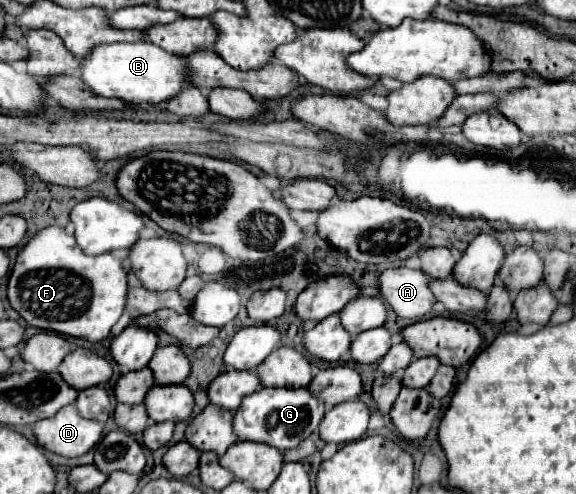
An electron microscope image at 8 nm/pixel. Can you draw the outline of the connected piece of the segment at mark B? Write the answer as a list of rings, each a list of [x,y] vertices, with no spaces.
[[[149,40],[131,42],[131,44],[99,44],[81,58],[81,80],[97,96],[119,98],[127,104],[163,104],[177,92],[181,92],[185,82],[183,58],[165,52],[163,48],[151,44]]]

